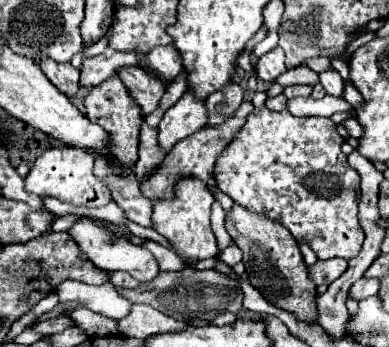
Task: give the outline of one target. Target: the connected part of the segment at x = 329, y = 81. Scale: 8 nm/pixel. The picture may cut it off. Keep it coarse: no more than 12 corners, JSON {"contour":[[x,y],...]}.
{"contour":[[337,70],[321,72],[329,96],[343,96],[345,82]]}

